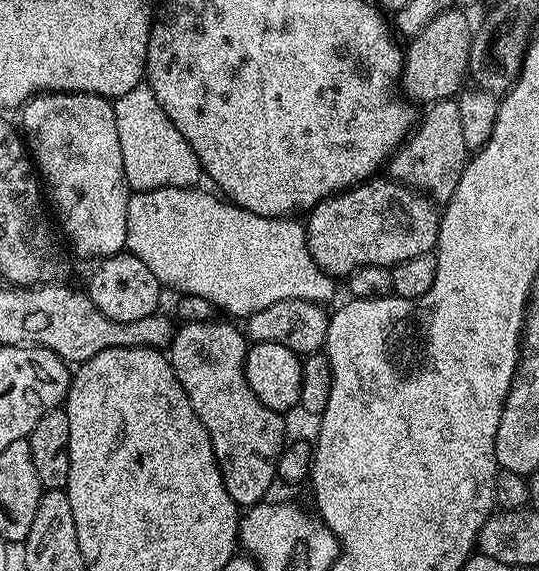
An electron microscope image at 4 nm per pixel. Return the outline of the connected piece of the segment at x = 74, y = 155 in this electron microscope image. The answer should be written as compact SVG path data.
M57 90L35 95L23 103L21 113L25 145L41 175L46 197L59 213L69 246L71 241L81 257L94 260L120 253L127 244L129 187L112 99Z

